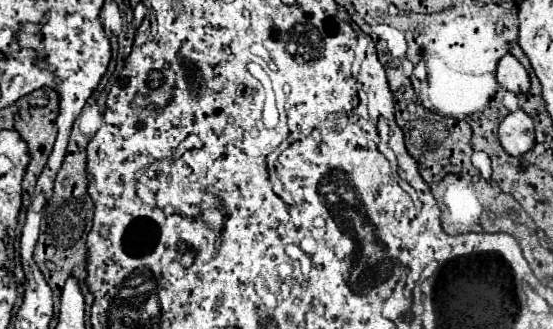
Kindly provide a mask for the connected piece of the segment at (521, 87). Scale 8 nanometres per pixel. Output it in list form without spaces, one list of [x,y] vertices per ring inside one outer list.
[[[504,55],[498,61],[496,77],[498,77],[498,83],[512,93],[526,93],[530,89],[530,77],[514,55]]]

